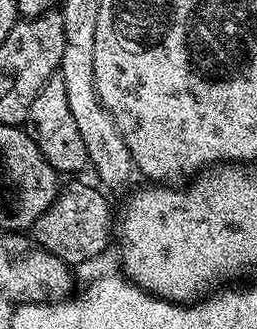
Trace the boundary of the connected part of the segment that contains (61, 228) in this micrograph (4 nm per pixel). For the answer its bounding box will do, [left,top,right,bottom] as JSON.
[32,180,112,264]

